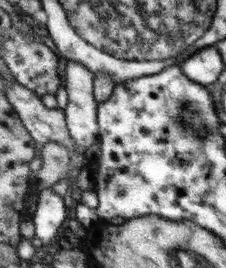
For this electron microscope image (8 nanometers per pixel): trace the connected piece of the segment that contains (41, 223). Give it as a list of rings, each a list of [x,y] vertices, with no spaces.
[[[52,188],[39,192],[37,209],[31,213],[36,236],[43,243],[52,243],[51,239],[57,237],[59,229],[63,227],[69,211],[65,207],[63,196],[57,195]]]

